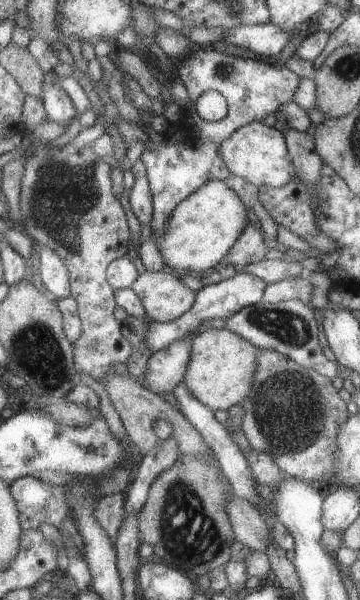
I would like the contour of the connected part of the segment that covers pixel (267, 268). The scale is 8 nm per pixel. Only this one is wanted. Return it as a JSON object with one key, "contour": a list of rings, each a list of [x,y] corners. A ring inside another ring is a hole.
{"contour":[[[285,258],[282,259],[264,259],[260,262],[255,262],[246,265],[242,268],[235,268],[236,272],[256,275],[260,280],[265,283],[275,283],[284,279],[297,277],[303,273],[300,263],[297,261],[289,261]]]}

